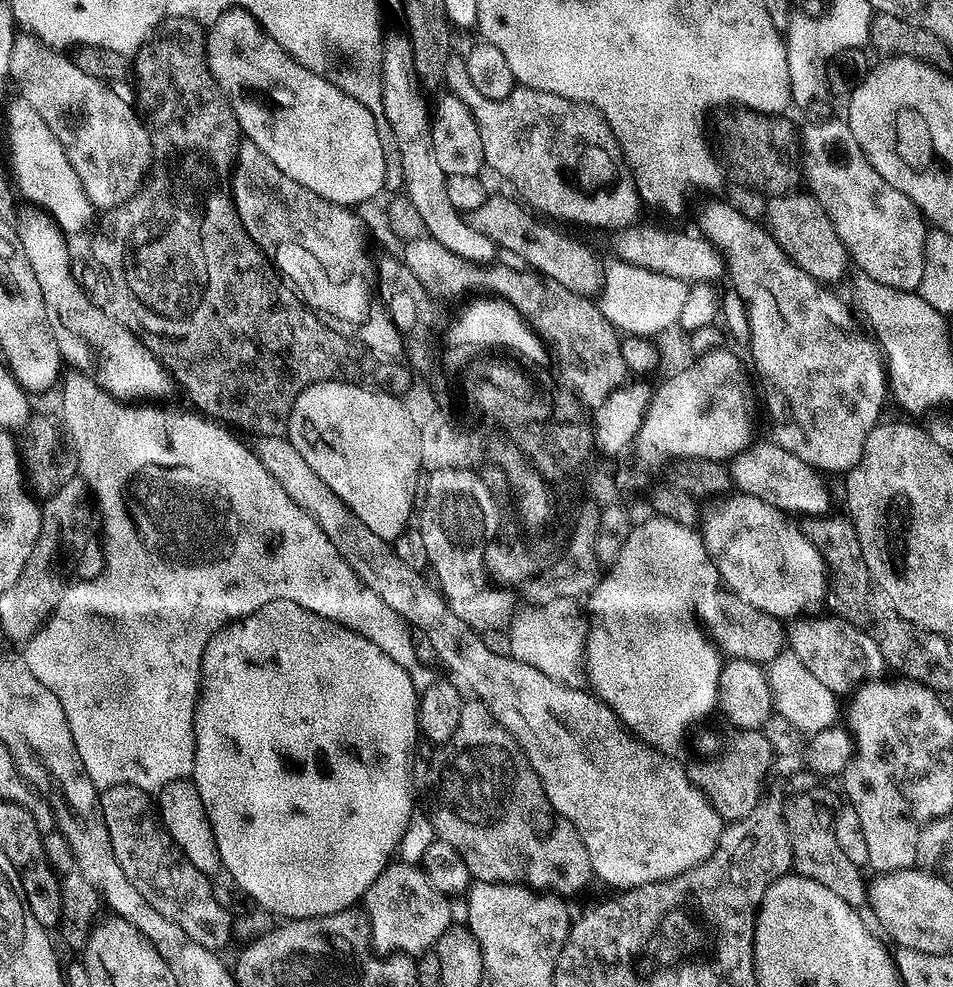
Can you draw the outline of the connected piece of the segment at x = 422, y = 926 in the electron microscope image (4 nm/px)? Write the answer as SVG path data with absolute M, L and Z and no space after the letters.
M403 862L389 864L386 870L382 870L382 874L378 874L378 878L374 878L374 886L370 886L370 890L366 890L362 897L362 908L372 930L373 948L380 954L419 957L434 947L438 938L442 938L448 928L453 927L448 902L449 897L443 896L441 892L434 890L434 886L430 886L430 878L426 878L423 867Z

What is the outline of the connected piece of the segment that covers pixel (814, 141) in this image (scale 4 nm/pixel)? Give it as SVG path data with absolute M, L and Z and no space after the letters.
M833 118L817 125L808 124L805 129L802 132L802 176L807 191L824 207L830 222L834 222L834 230L838 230L838 238L842 238L851 263L855 267L857 264L863 275L886 286L894 286L894 290L917 291L922 282L924 251L930 231L924 213L902 194L902 190L894 190L894 186L870 166L866 154L862 154L862 146L858 146L854 134L850 134L847 119Z

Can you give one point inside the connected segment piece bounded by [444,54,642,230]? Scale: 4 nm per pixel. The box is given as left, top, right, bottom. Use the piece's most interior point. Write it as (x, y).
(560, 154)

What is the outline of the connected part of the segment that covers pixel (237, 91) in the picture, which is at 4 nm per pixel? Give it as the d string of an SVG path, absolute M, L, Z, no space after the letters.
M231 8L226 14L222 14L222 18L218 18L218 22L214 22L207 29L206 39L208 42L208 65L220 89L228 95L228 101L236 115L236 121L240 123L241 133L246 137L247 143L258 146L258 150L262 150L262 154L266 154L266 158L270 158L270 162L274 162L274 166L278 166L278 170L282 170L282 174L286 174L286 178L294 178L294 182L298 182L298 186L306 186L306 190L318 194L318 198L326 198L332 204L345 206L364 204L367 200L374 199L379 192L385 191L386 158L382 150L382 138L378 138L377 113L362 106L362 102L350 98L350 94L343 92L327 75L299 64L246 10Z

